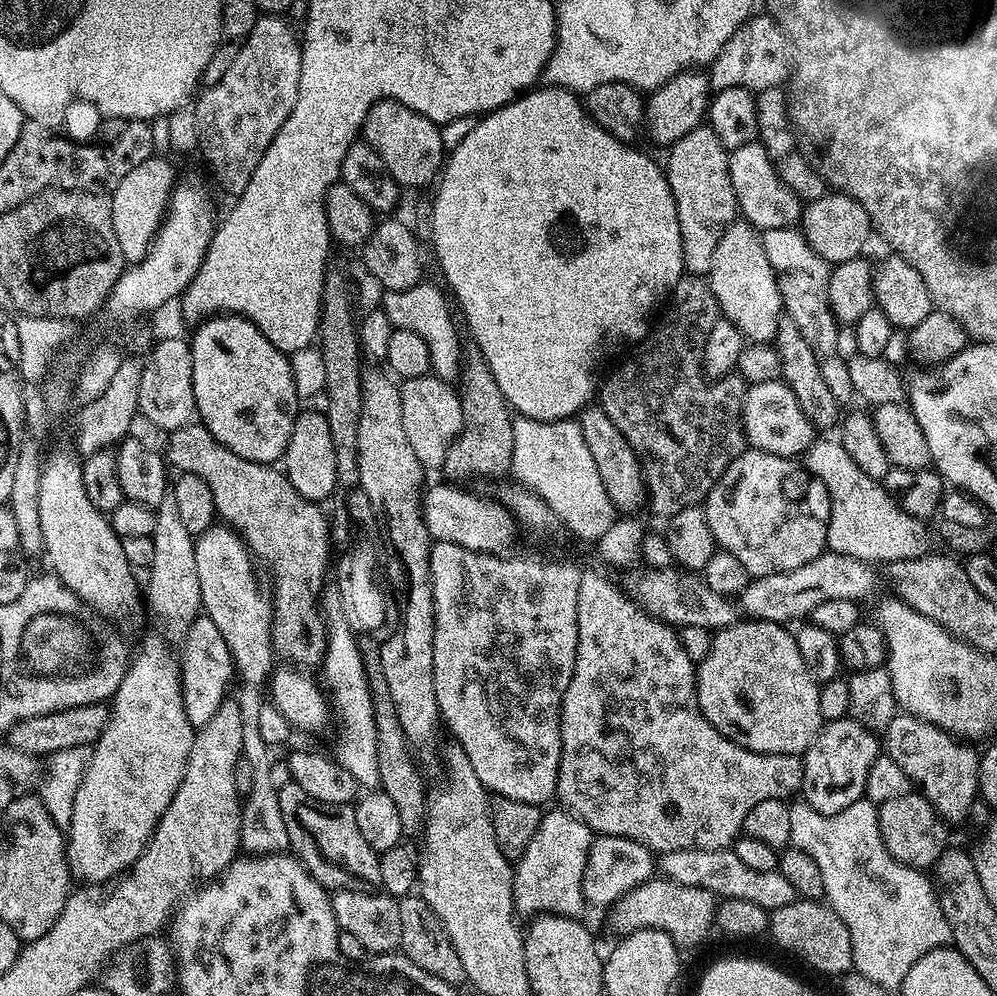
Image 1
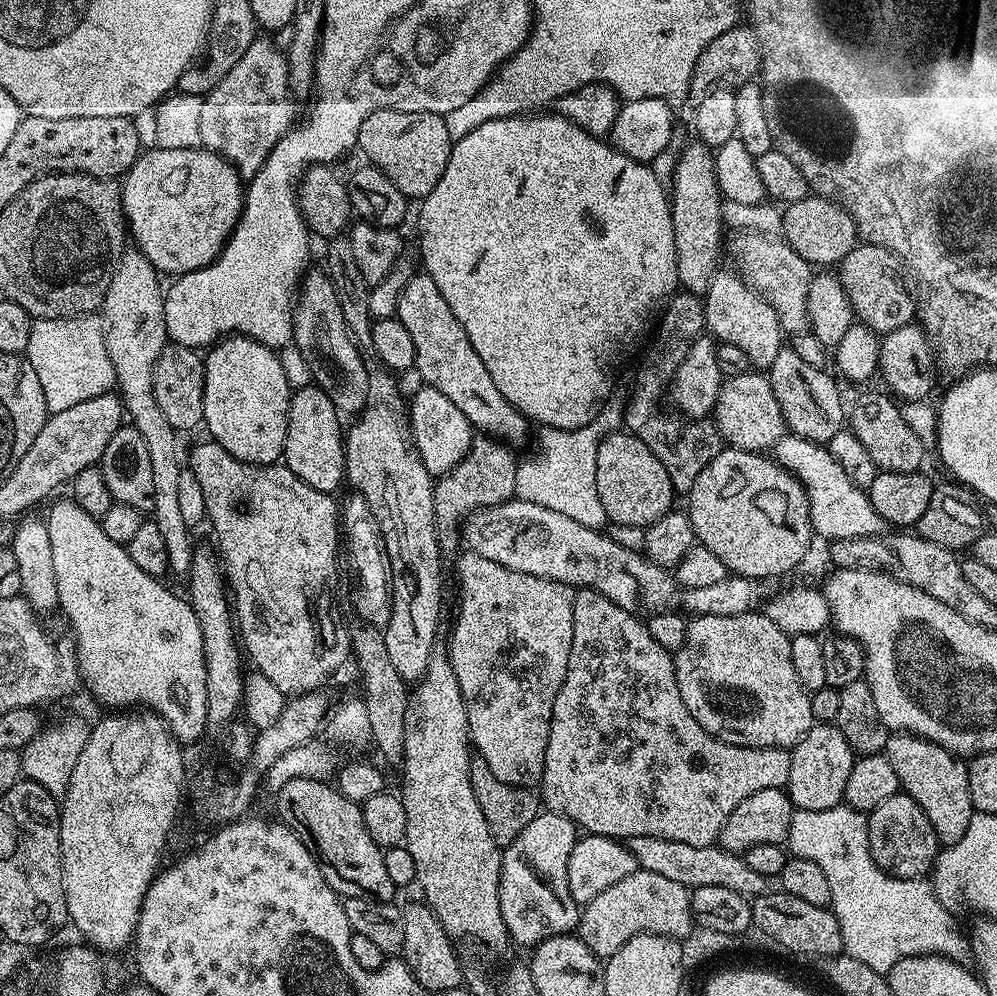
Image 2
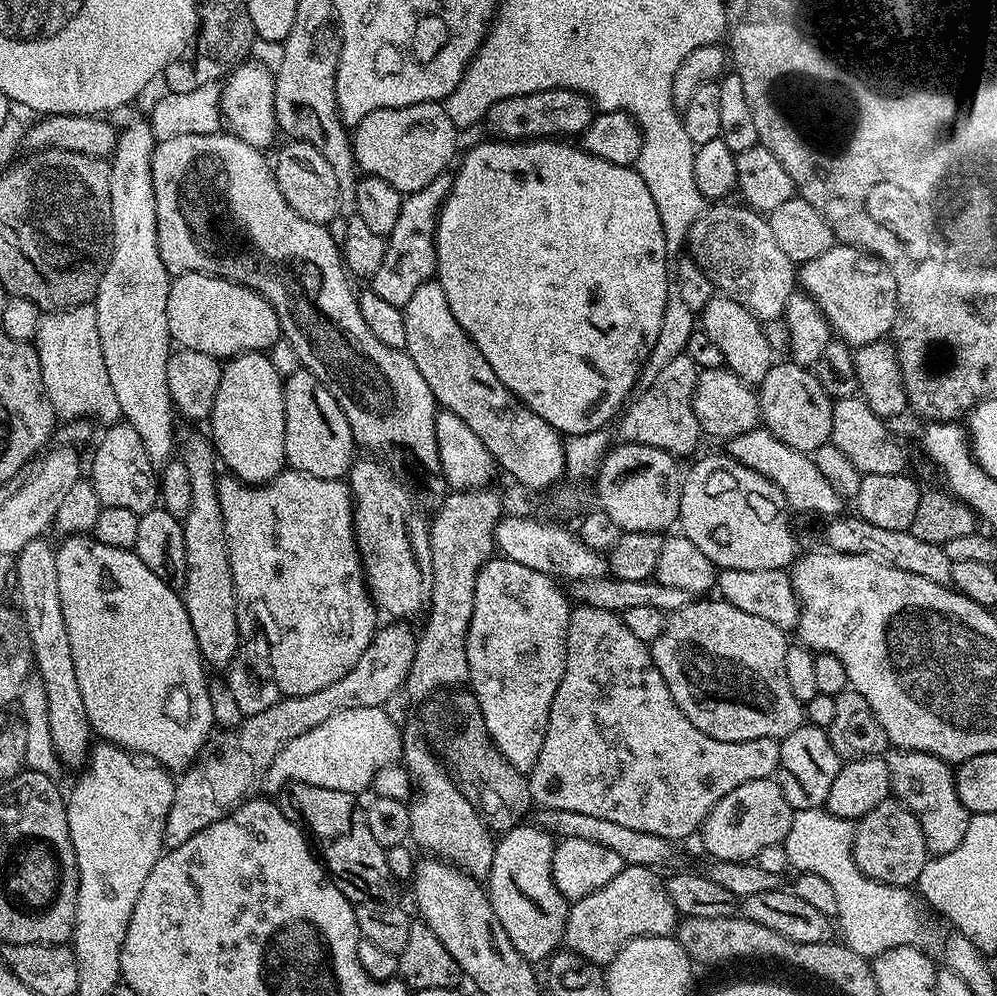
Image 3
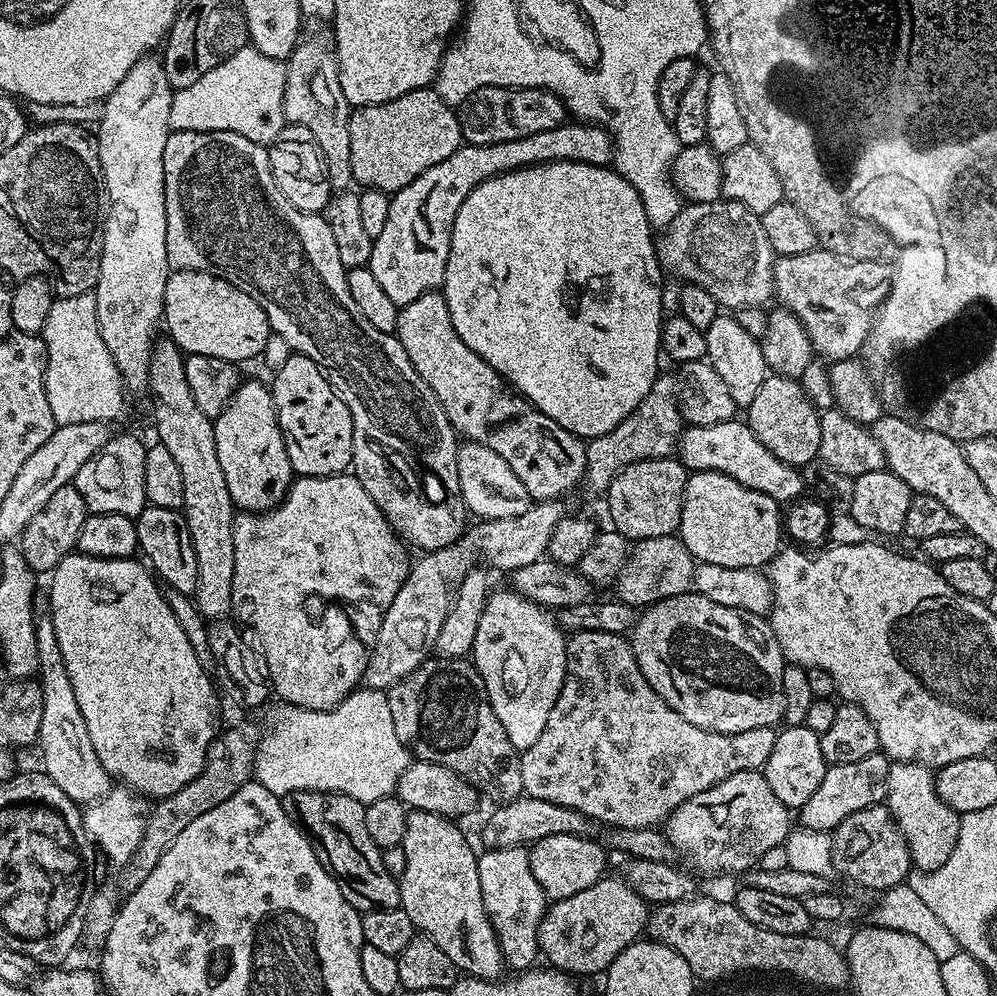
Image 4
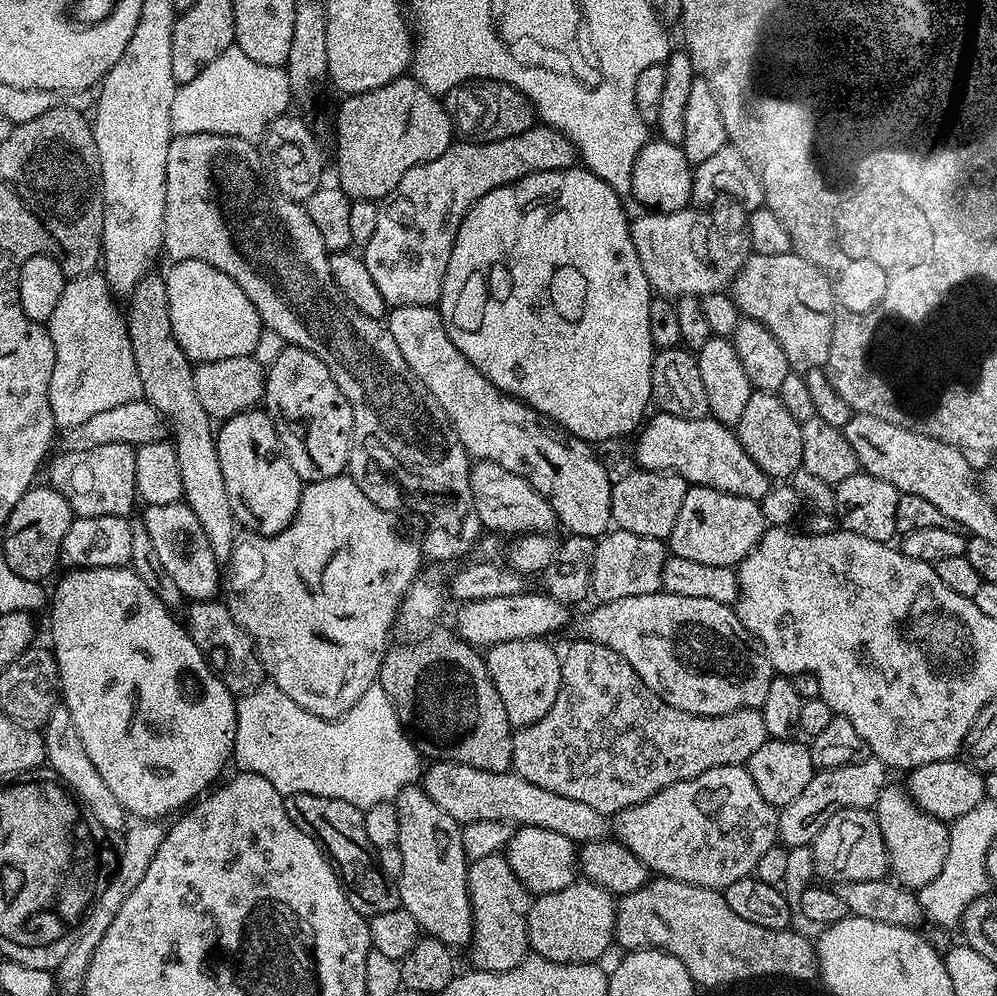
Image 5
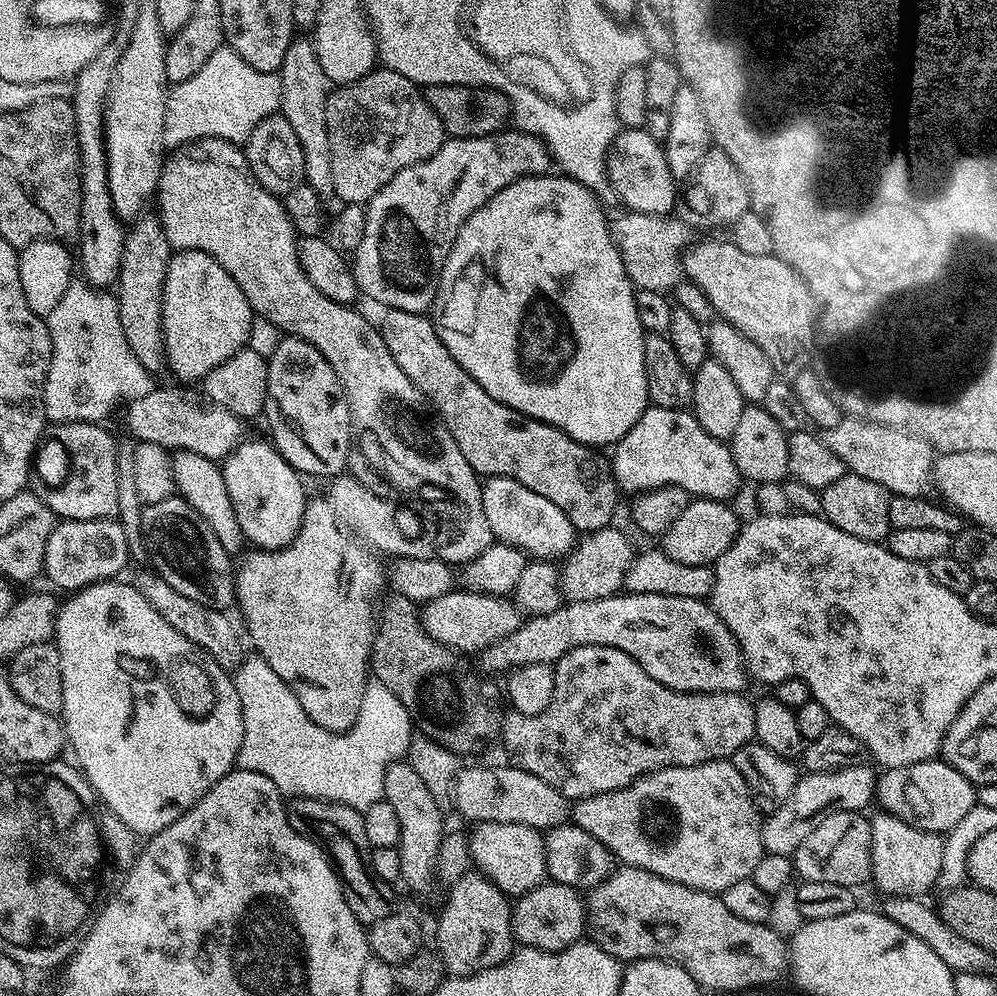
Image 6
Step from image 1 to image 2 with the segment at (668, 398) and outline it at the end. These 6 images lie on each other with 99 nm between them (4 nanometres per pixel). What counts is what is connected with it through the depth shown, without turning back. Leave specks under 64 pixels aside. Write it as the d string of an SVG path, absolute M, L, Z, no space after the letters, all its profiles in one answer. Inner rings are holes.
M683 290L677 291L659 317L652 353L637 370L632 393L627 393L624 406L623 427L646 442L646 446L650 446L654 458L658 458L658 462L662 462L666 468L666 474L670 474L673 489L680 494L687 494L694 482L698 482L698 474L702 474L702 470L706 470L706 466L710 466L710 462L714 462L714 458L718 458L725 447L724 440L711 419L685 422L679 415L660 409L660 399L663 396L665 399L678 366L688 357L694 342L701 339L705 328L703 299Z

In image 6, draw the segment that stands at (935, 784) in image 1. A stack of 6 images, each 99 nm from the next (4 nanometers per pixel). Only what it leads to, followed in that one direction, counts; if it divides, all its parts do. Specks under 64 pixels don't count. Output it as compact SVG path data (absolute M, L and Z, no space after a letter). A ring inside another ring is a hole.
M880 810L877 816L871 817L870 826L870 858L872 859L871 883L876 884L880 894L884 896L918 896L923 897L924 892L936 888L938 870L942 870L942 850L944 849L944 836L938 832L923 832L920 828L902 822L894 814Z

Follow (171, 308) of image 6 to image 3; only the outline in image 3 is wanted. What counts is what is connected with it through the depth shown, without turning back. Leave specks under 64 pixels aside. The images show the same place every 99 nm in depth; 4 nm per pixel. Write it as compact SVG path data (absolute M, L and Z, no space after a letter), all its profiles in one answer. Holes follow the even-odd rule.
M188 272L184 276L175 277L169 283L166 318L172 339L180 348L198 350L202 354L210 354L217 358L241 356L244 352L267 353L282 339L278 314L274 314L274 306L270 306L266 298L262 298L245 284L235 284L232 280L207 276L201 272Z

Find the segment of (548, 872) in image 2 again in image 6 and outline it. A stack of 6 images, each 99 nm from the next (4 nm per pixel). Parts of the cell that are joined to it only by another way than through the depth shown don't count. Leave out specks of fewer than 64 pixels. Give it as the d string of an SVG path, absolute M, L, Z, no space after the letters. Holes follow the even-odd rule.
M470 870L458 882L450 885L448 901L436 920L435 951L439 952L444 963L445 973L454 976L473 976L482 970L490 970L490 966L498 966L506 962L506 958L514 951L514 937L512 935L512 904L510 898L490 878L486 878L479 870Z

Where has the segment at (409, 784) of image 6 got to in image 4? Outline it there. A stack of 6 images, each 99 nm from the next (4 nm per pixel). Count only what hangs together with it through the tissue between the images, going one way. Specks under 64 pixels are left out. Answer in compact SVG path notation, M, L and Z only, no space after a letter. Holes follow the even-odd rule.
M409 811L406 834L400 843L406 854L406 870L398 878L400 907L410 914L417 933L430 937L461 973L480 980L499 980L505 975L506 965L482 902L478 852L456 824L446 816Z

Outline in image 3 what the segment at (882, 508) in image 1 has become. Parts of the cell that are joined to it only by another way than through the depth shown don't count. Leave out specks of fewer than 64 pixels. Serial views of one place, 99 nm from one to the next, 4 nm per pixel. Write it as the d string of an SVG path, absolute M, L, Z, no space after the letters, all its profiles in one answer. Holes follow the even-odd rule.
M758 426L732 437L727 441L726 452L742 462L742 466L750 466L750 470L762 474L762 478L770 478L770 482L774 482L774 486L782 490L793 513L813 512L816 516L824 516L823 518L841 515L842 497L836 493L834 486L830 486L830 482L826 482L826 477L818 470L818 466L814 466L811 455L794 450L794 446L786 446L786 442L774 438L768 428Z

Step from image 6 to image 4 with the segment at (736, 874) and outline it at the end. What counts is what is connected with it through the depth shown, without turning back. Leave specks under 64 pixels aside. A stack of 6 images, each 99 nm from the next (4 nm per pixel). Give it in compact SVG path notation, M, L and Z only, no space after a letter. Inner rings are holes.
M763 771L739 772L730 774L730 778L710 786L710 790L702 790L702 794L694 794L694 798L682 802L682 806L678 806L667 818L666 835L677 853L685 856L698 871L743 874L759 865L762 854L767 854L773 846L783 844L788 839L788 833L794 828L794 820L792 824L788 816L791 816L790 809L778 802Z

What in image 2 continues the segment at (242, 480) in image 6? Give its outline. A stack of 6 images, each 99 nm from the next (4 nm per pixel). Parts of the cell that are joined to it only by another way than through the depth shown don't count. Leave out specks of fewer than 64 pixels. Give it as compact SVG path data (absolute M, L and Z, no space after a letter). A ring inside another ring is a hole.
M233 334L207 349L203 427L208 428L211 439L243 464L274 464L283 457L292 394L279 355L265 344Z

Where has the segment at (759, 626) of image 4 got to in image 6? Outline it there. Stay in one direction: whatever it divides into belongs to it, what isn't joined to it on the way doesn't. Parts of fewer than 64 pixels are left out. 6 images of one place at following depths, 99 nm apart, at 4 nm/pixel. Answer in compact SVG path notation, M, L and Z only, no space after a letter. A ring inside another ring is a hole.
M627 590L606 598L594 598L590 602L570 600L561 603L554 614L525 619L517 632L494 642L494 646L479 653L478 668L484 674L507 674L515 668L531 664L555 665L557 660L570 654L570 650L578 650L578 646L614 646L630 654L630 658L634 658L634 662L638 662L638 666L642 666L642 670L646 670L654 682L662 682L662 686L679 692L743 693L744 683L750 680L748 670L744 667L740 643L734 634L730 634L726 622L718 618L707 599L674 598L670 594L638 594Z

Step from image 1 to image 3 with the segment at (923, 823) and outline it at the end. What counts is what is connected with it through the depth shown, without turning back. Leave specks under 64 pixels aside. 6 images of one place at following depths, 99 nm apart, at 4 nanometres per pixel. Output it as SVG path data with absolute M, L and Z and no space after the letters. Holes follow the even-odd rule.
M889 798L883 800L878 806L874 806L874 810L870 810L865 816L861 816L855 821L855 825L852 857L858 870L862 870L866 878L876 880L879 884L889 884L895 888L908 888L915 885L916 879L922 874L922 866L926 866L930 858L930 853L926 846L926 838L922 838L922 826L918 826L918 818L914 818L912 811L899 800Z

